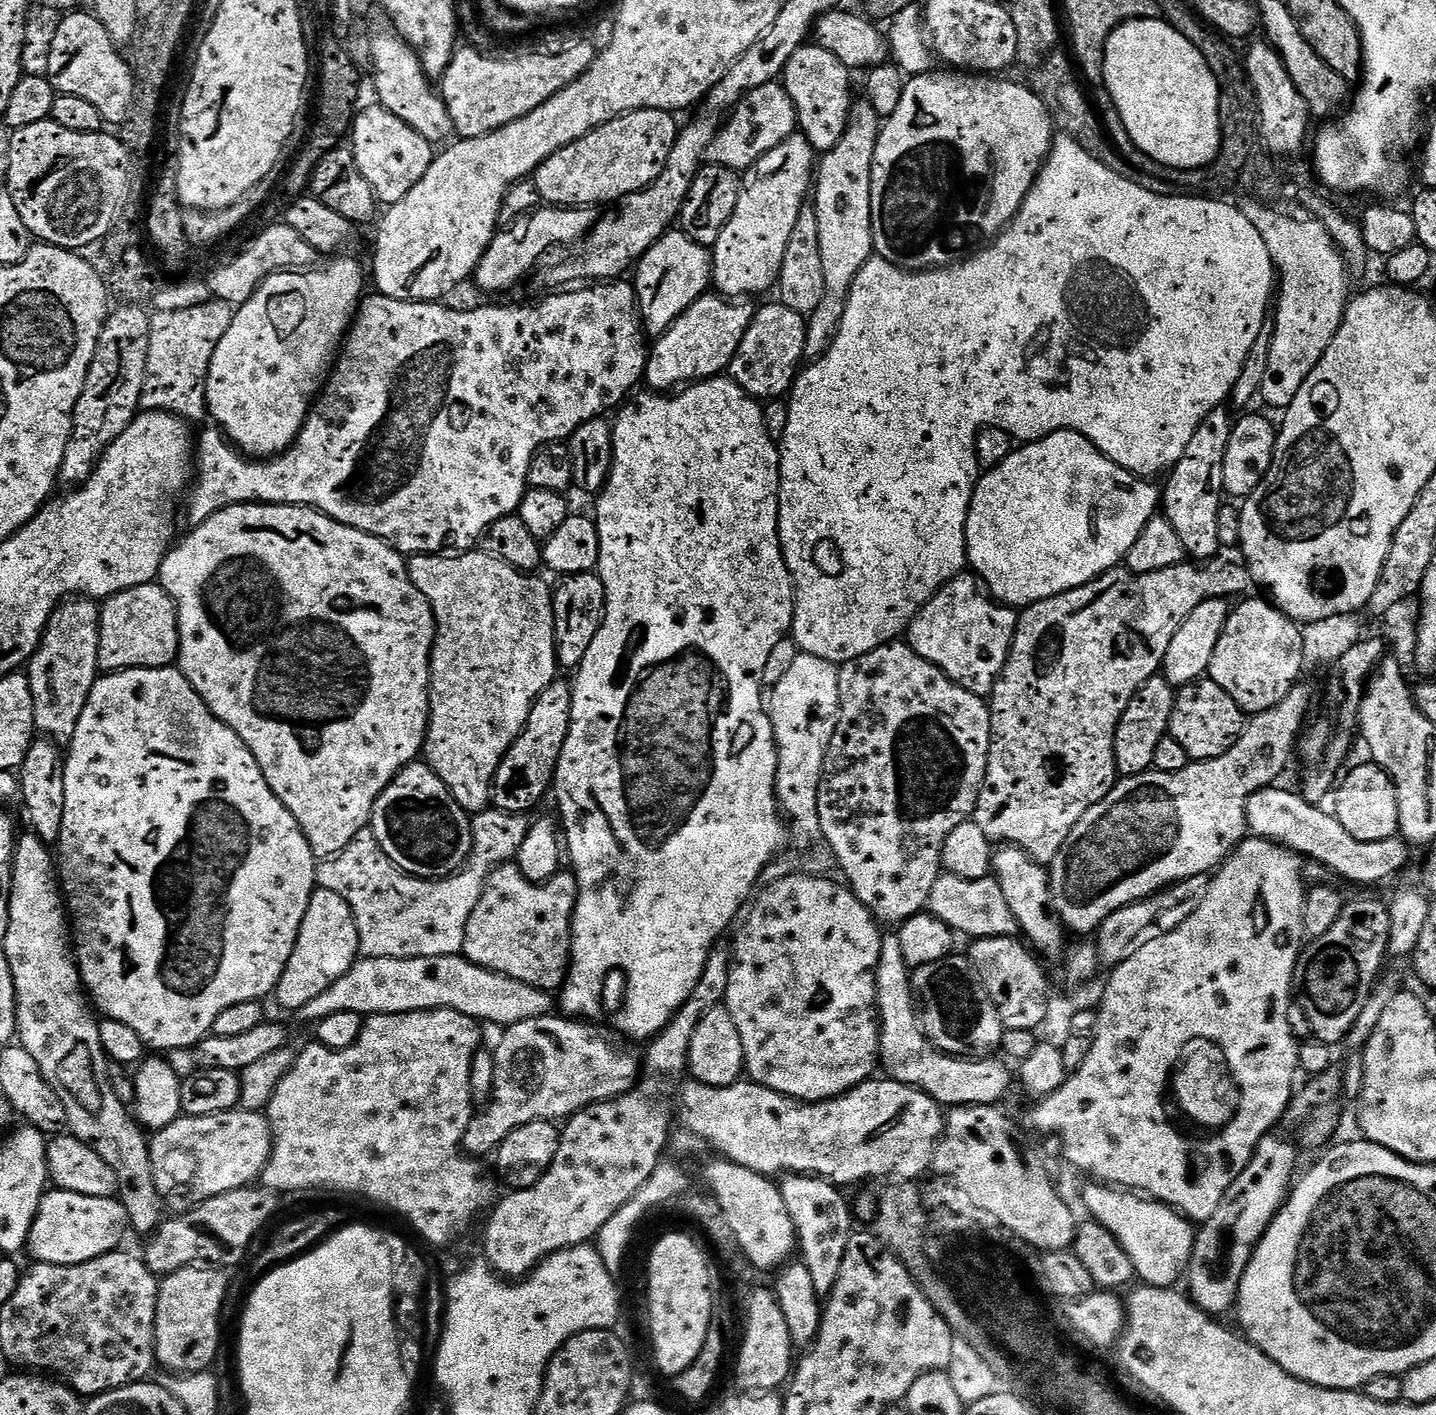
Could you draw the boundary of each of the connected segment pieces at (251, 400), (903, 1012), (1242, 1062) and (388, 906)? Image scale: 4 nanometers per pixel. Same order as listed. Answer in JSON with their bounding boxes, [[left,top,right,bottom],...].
[[205,254,366,458],[876,934,1014,1106],[1032,838,1306,1222],[316,806,528,958]]

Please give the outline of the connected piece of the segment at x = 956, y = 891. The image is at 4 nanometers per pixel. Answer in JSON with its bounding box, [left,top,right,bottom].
[927,874,1018,940]

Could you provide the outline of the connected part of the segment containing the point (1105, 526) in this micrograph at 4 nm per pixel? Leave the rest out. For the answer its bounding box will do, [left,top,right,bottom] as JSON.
[966,430,1162,610]

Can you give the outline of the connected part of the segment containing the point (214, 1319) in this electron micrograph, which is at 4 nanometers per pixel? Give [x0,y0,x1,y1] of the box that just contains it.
[156,1266,228,1376]

